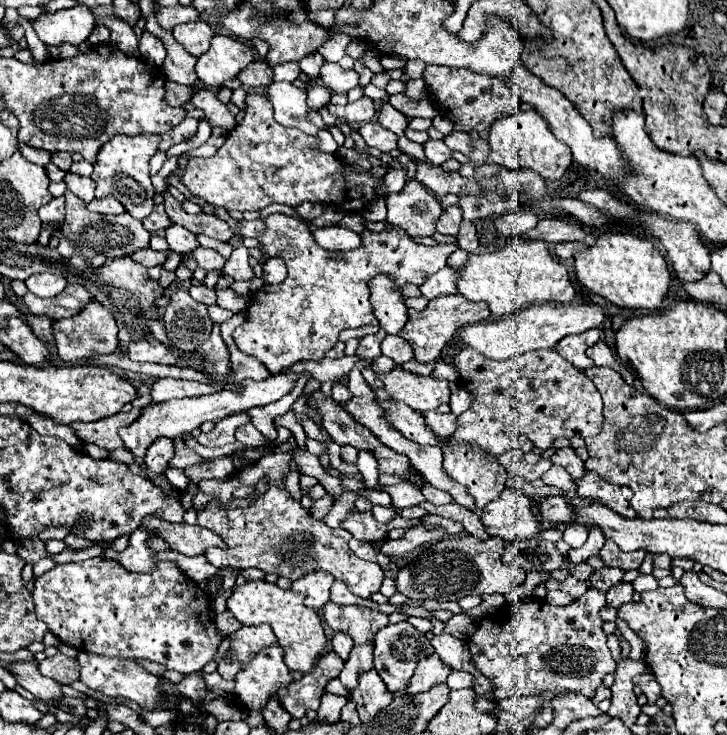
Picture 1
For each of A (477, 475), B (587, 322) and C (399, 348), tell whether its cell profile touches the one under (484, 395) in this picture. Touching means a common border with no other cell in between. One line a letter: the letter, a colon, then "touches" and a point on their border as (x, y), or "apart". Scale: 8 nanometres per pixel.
A: touches (474, 446)
B: touches (488, 357)
C: apart

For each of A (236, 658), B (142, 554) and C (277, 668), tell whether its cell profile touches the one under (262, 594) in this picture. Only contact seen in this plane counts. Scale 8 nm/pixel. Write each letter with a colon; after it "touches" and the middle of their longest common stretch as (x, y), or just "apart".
A: touches (268, 626)
B: apart
C: touches (283, 656)

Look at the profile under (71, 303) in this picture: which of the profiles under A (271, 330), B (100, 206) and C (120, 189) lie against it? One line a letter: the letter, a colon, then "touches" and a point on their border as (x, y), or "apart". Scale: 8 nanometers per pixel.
A: apart
B: apart
C: apart

